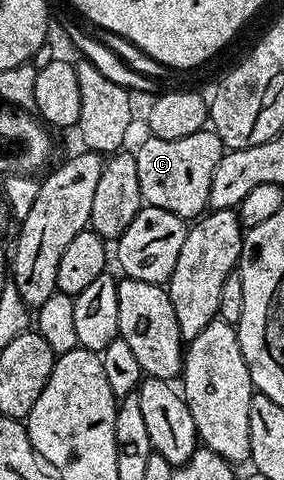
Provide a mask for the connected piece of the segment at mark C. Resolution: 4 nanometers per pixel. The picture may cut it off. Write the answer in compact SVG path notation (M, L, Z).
M205 127L186 139L158 139L151 135L134 149L138 163L138 187L145 206L196 219L209 208L210 183L226 146L211 128Z

